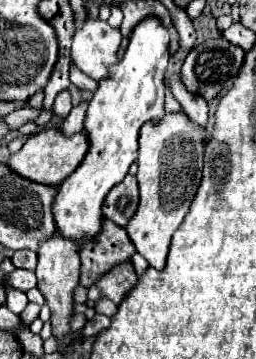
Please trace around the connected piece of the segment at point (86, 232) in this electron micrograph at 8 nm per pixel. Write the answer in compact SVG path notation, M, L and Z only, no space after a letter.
M143 19L131 33L129 47L123 59L109 67L111 77L99 81L99 89L95 91L87 113L83 133L87 135L89 149L75 173L71 173L61 187L57 187L57 195L53 199L53 219L57 231L75 241L79 247L87 241L93 241L101 233L101 205L105 195L121 183L137 159L137 137L139 129L147 121L163 119L163 99L165 99L165 69L169 61L169 31L155 19Z

